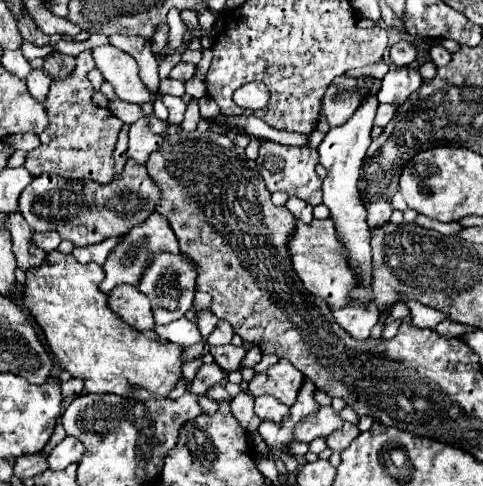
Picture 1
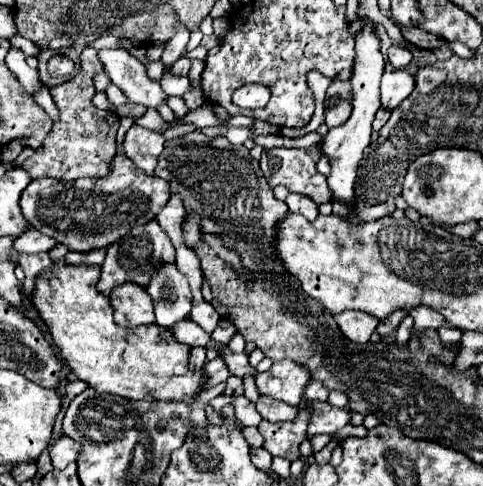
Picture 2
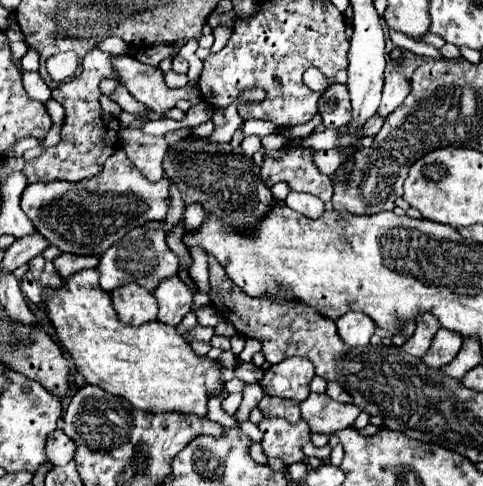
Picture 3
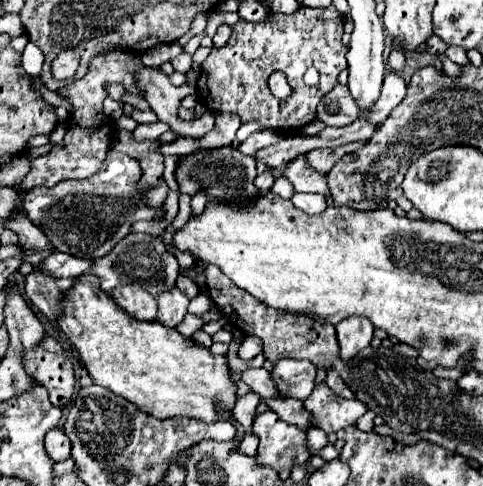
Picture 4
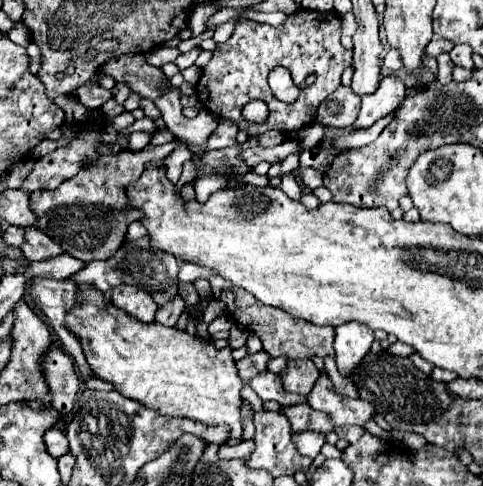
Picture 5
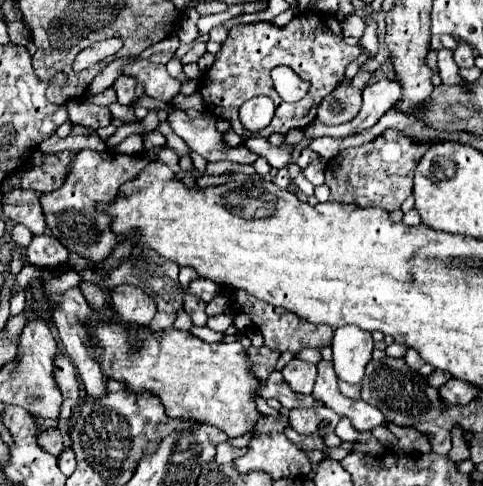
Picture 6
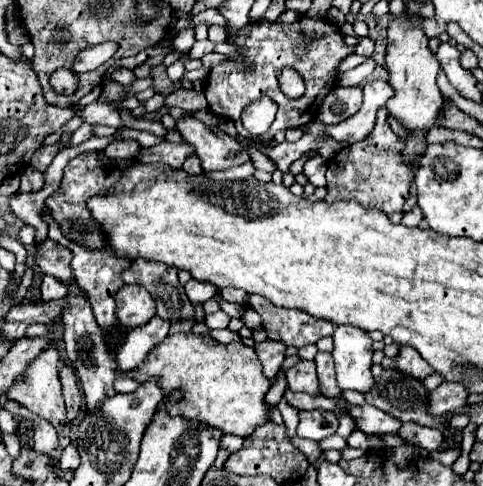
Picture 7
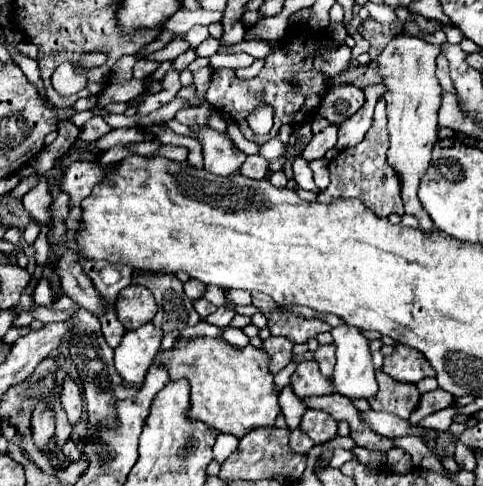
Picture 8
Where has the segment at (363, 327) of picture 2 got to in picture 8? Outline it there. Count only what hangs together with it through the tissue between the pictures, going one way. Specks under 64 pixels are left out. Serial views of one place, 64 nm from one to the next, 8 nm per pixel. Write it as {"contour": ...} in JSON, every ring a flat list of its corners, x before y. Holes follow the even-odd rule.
{"contour":[[348,324,330,332,336,344,336,368,332,376,334,390,348,398,370,398,378,392,370,344,358,328]]}

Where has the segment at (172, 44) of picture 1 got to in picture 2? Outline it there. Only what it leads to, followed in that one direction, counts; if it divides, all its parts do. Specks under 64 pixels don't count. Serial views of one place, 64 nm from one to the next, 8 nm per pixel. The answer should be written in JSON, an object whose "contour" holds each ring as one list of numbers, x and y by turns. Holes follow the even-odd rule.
{"contour":[[176,24,176,26,178,26,176,34,166,42,166,48,164,48,164,54,162,54,162,64,168,66,168,68,178,56,182,56,182,50,188,44,188,36,190,36,190,32,186,30,184,24]]}

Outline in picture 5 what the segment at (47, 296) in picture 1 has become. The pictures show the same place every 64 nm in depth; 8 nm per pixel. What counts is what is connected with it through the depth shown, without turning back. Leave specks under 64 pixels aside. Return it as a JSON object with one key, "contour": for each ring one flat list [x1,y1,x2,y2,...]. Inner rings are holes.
{"contour":[[80,284,76,288,76,306,66,312,66,328,80,340,84,356,96,374,96,378,110,382,114,390,118,390,122,396,136,400,144,404,146,408,156,410,158,414,166,418,192,418,208,426,226,424,230,426,230,438,238,440,242,426,240,426,240,388,242,380,236,376,236,364,232,358,230,348,216,350,212,342,204,342,196,336,186,334,184,330,160,326,156,322,144,324,140,320,134,320,124,310,116,308,110,300,104,298,104,294,90,284]]}

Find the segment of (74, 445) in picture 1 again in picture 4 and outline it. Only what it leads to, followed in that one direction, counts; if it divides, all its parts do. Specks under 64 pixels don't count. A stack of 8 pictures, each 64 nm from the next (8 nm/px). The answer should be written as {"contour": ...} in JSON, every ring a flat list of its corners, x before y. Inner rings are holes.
{"contour":[[54,428,52,432,46,434,44,446,46,446,46,454,54,462,62,462,62,460,66,460,70,456,70,440,60,428]]}

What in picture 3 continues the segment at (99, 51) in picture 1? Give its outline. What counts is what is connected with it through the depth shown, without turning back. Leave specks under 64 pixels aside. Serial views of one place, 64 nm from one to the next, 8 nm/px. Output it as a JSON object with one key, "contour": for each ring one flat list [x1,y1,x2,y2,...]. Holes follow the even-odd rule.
{"contour":[[112,56,112,68,118,76,118,82,126,86,138,102,158,112,160,116,174,108,179,100,187,99,194,106,203,99,196,82,189,82,186,88,170,90,160,70,138,62,134,56]]}

